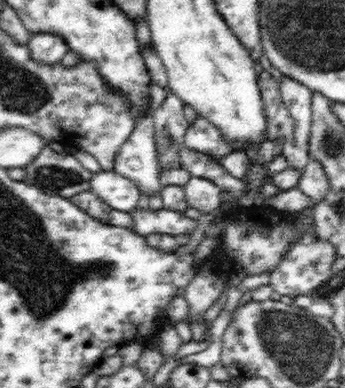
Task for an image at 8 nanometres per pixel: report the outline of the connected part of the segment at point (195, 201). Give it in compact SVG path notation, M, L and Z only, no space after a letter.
M191 176L184 185L187 203L200 213L209 213L217 210L220 205L221 188L215 182L203 177Z

